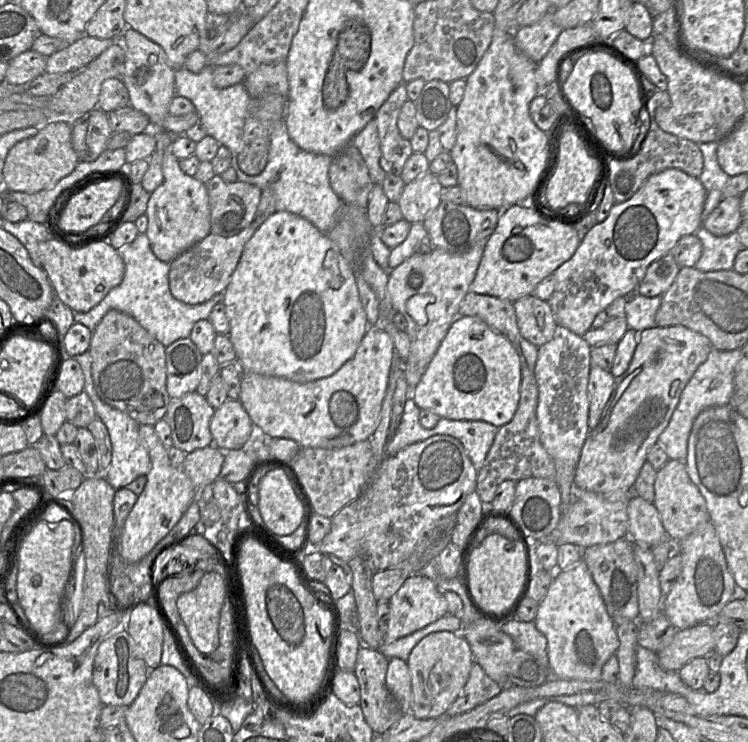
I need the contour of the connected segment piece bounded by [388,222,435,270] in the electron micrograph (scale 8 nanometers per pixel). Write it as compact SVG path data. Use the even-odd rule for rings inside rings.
M423 222L411 223L406 239L389 255L389 270L400 265L404 260L416 253L428 253L435 249Z

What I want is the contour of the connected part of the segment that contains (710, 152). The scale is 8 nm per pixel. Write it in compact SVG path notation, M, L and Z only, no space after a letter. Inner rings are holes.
M719 142L697 144L703 156L703 169L699 180L706 190L706 199L702 212L702 224L705 218L718 206L722 200L722 192L729 179L717 161Z

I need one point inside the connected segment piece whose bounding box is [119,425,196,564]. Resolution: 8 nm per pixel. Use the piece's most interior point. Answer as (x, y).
(168, 493)

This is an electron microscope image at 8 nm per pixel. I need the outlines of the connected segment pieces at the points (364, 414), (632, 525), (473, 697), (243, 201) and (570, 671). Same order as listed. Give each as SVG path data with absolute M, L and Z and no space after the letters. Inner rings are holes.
M369 326L355 355L337 372L315 381L299 383L276 376L241 372L239 401L248 413L254 427L263 437L292 439L301 448L334 449L370 440L380 419L382 403L394 358L394 344L390 335L380 326Z
M631 493L627 514L628 536L635 543L651 547L668 538L656 507L639 495Z
M474 661L462 692L446 713L448 716L455 716L467 712L497 696L501 691L501 686L492 680Z
M214 175L206 184L211 232L231 237L248 227L255 218L262 190L246 182L226 183Z
M582 558L567 569L556 570L534 623L547 639L549 668L556 678L599 680L604 664L619 648L614 620Z

